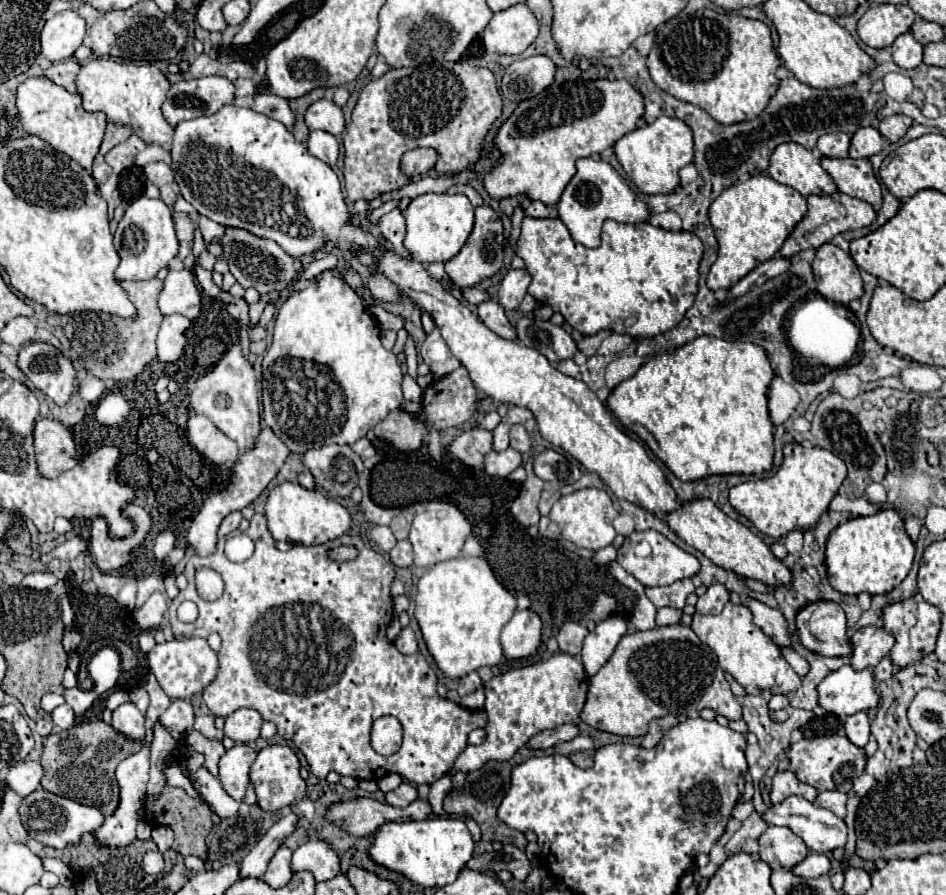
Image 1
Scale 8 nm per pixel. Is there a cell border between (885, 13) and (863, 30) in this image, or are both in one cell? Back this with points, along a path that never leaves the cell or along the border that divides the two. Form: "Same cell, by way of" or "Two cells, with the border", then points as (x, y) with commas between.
Same cell, by way of (879, 11)

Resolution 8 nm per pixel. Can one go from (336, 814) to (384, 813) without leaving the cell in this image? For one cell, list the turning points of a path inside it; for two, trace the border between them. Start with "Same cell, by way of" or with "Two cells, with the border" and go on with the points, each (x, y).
Same cell, by way of (361, 806)

